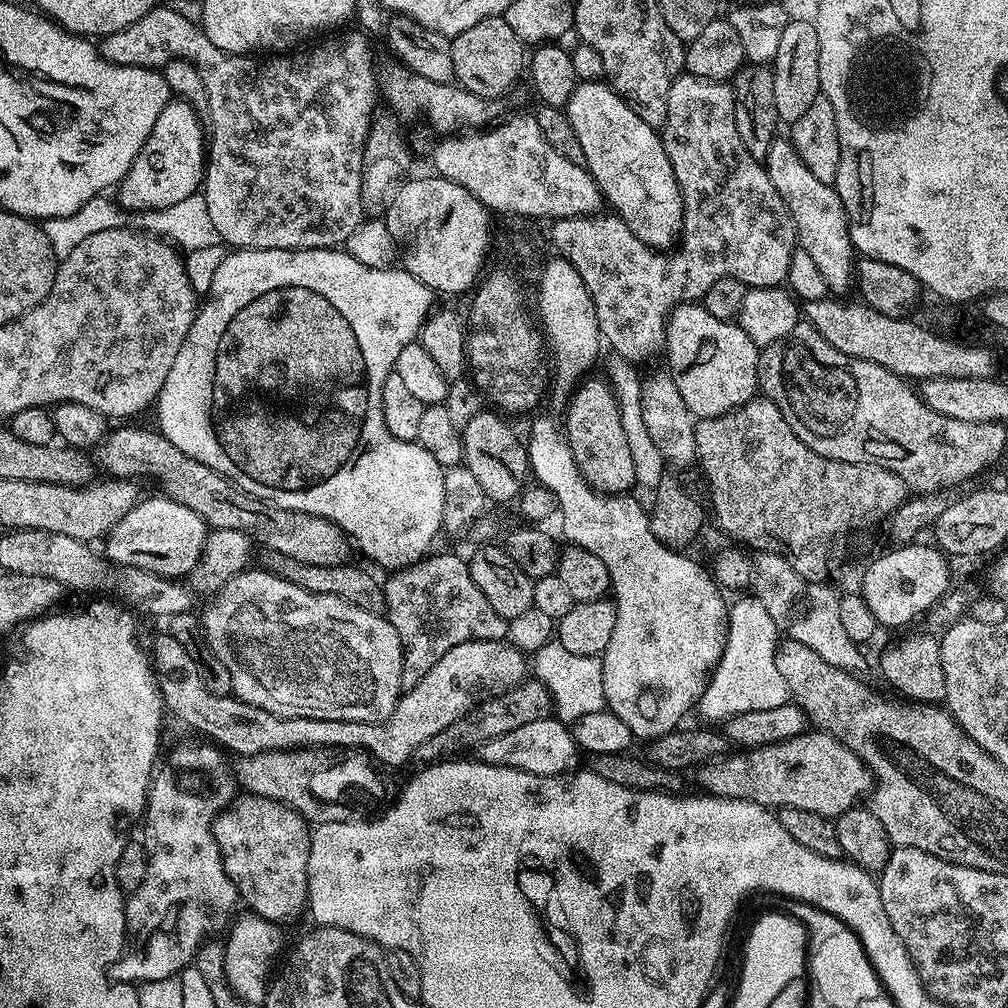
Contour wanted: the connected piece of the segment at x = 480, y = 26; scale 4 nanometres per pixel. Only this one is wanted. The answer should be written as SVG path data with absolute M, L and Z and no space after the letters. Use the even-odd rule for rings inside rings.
M503 15L488 16L482 22L462 30L462 34L451 37L454 58L454 80L463 91L484 100L496 100L504 96L516 84L520 72L526 68L526 45L506 26Z

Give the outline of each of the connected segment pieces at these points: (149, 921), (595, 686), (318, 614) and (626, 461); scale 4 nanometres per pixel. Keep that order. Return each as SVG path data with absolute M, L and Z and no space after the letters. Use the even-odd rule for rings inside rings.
M200 742L204 744L180 744L166 759L157 767L153 777L152 785L148 788L148 807L142 817L142 829L144 828L144 837L142 843L144 851L148 853L148 869L146 870L146 878L142 882L142 886L138 886L138 890L131 893L127 897L124 913L126 914L126 926L128 934L126 937L126 951L110 969L110 976L113 981L121 984L142 985L149 980L170 979L179 977L183 968L189 967L195 961L196 955L204 947L205 943L211 941L221 932L221 934L229 931L230 925L237 919L236 904L241 903L240 891L236 888L236 884L230 878L230 874L226 874L224 863L222 862L222 854L220 847L214 834L212 833L212 824L215 823L217 817L220 816L222 810L226 809L237 799L238 793L238 776L228 765L229 757L217 745L211 742Z
M553 638L534 654L534 676L546 686L557 720L575 722L585 718L586 714L593 714L606 708L600 656L570 654L570 650L566 650L566 646L562 646L559 639Z
M267 570L239 572L230 582L226 582L215 597L216 604L202 612L204 634L212 652L230 670L232 679L232 695L236 699L254 706L258 710L266 710L280 718L326 718L327 720L353 720L354 722L370 722L381 724L390 714L394 714L396 704L405 691L402 686L402 666L404 665L404 651L402 642L398 638L398 630L383 615L367 612L358 606L348 604L342 598L330 594L318 594L302 590L302 586L294 586L274 573Z
M607 379L587 380L575 389L566 407L566 435L574 462L590 487L609 494L627 493L631 489L628 487L633 487L637 481L626 429L622 426L619 402Z

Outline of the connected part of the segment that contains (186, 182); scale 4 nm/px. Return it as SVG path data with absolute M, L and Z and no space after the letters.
M173 98L158 114L150 138L142 146L138 158L118 185L119 207L133 213L149 212L151 208L174 206L182 198L197 195L206 167L206 132L200 129L201 113L185 100Z

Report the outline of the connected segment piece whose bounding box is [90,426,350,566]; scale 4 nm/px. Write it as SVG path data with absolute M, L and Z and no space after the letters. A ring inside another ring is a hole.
M116 426L113 432L111 429L103 440L99 440L90 449L90 459L99 471L100 468L104 471L101 473L118 480L132 480L137 478L136 476L154 476L161 480L165 487L163 489L170 499L182 506L190 506L190 510L194 510L194 514L198 514L209 529L242 530L259 545L260 543L265 544L265 549L268 552L286 554L286 558L295 558L297 562L306 562L310 566L338 566L339 564L349 563L348 548L350 549L350 541L345 536L344 531L334 522L314 514L306 514L298 510L286 510L285 508L279 508L276 504L268 504L265 500L260 500L256 496L251 496L249 492L237 488L232 481L218 475L214 470L210 470L210 466L202 466L202 462L182 454L182 450L178 450L178 446L174 446L174 442L170 442L159 431L146 432L142 428L124 427L128 426Z

